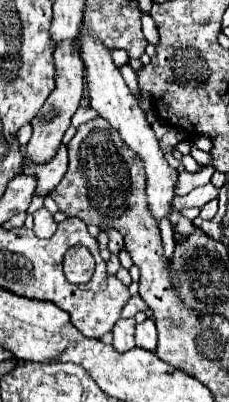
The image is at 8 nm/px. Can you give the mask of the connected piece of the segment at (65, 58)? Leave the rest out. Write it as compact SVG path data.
M65 40L63 44L57 44L55 48L55 90L49 94L37 116L31 120L33 136L29 144L25 146L25 162L27 164L47 164L57 154L57 148L61 146L61 140L71 126L71 116L79 108L79 102L83 98L83 78L85 78L85 66L79 58L79 50L75 40Z

